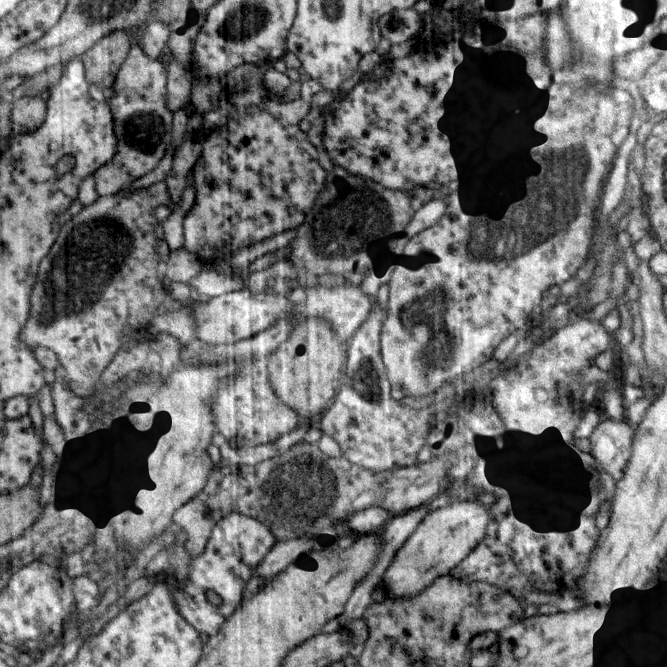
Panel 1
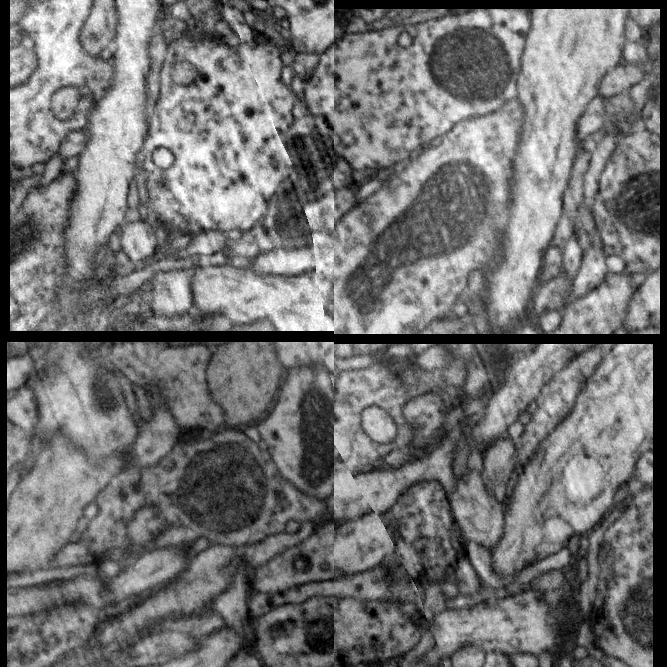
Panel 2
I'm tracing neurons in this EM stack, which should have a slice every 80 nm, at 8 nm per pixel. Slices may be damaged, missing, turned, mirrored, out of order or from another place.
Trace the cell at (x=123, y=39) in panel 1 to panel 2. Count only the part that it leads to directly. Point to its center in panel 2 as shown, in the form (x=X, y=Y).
(x=98, y=31)

